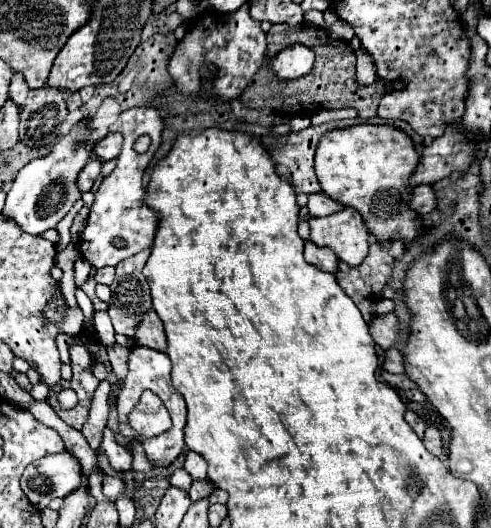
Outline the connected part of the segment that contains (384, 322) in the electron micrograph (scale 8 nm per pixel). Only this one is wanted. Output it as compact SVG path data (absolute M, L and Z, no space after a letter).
M384 314L384 316L376 316L370 322L370 336L374 338L374 342L388 350L394 346L394 338L396 338L396 328L398 328L398 320L394 314Z

